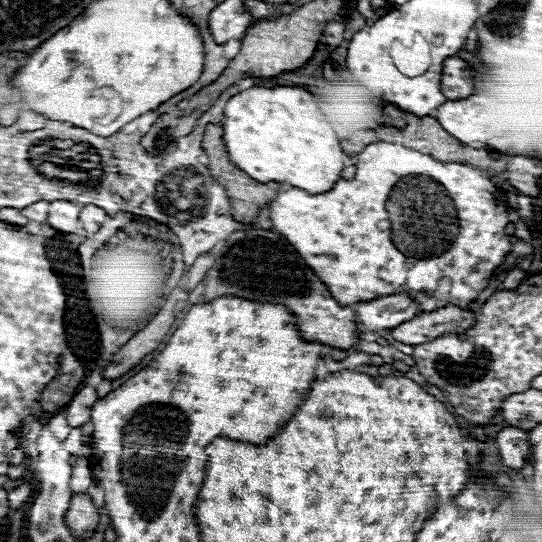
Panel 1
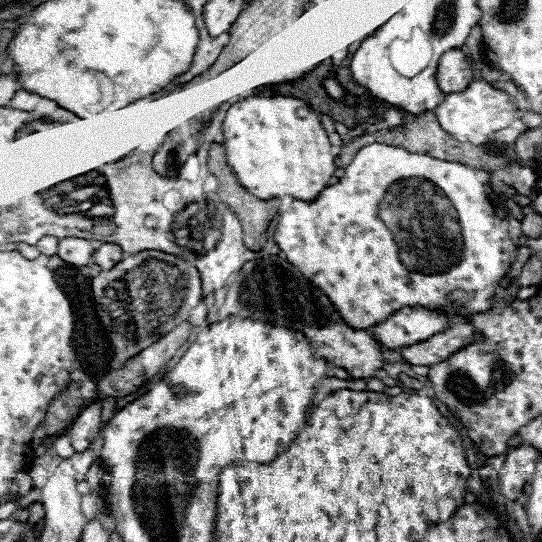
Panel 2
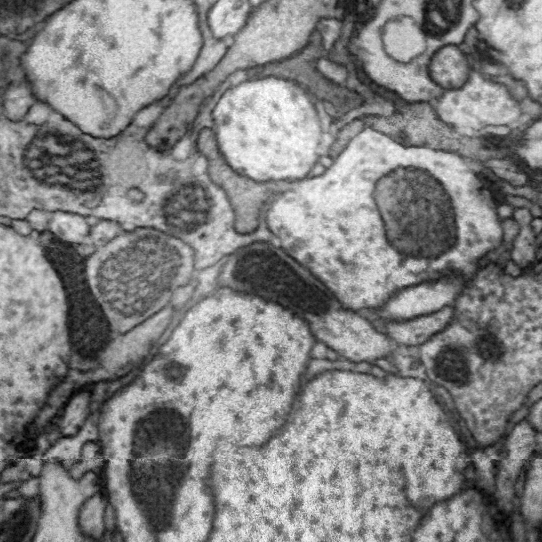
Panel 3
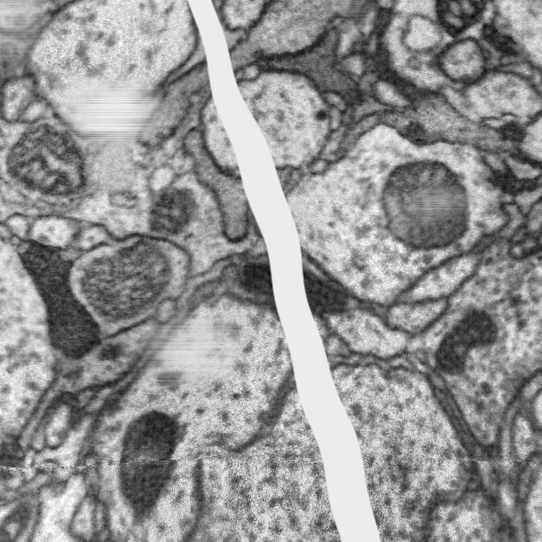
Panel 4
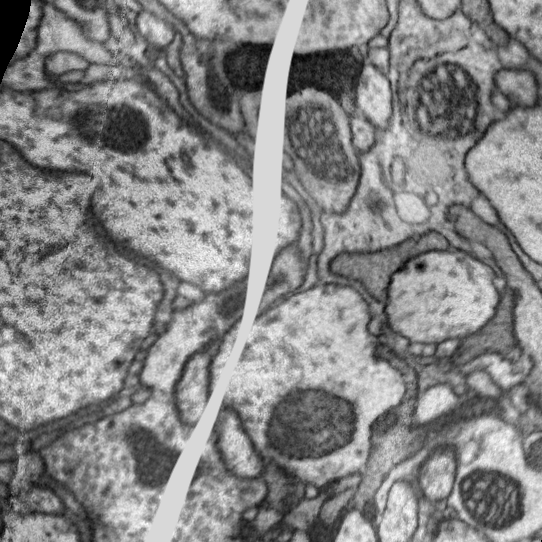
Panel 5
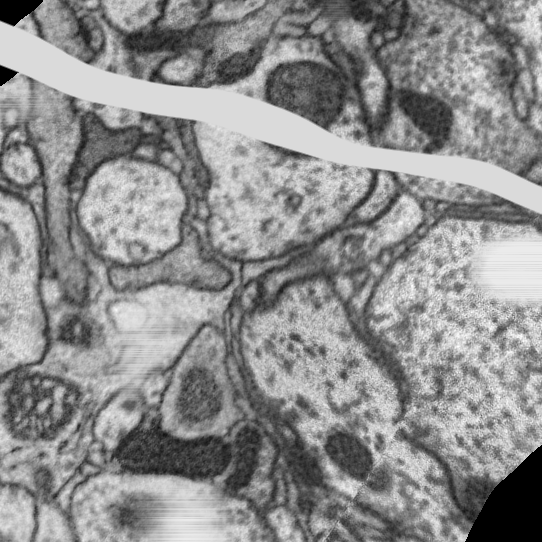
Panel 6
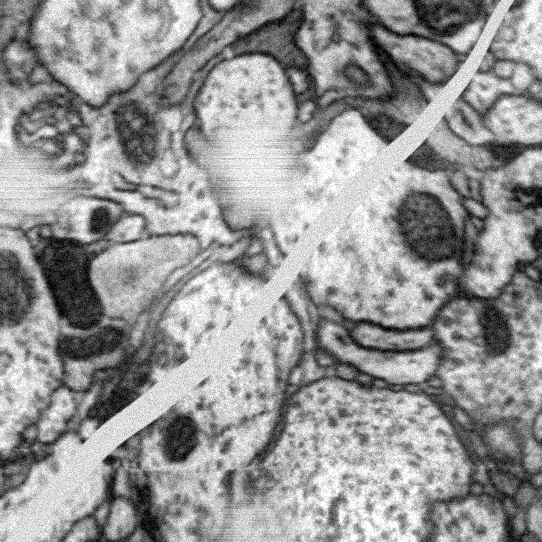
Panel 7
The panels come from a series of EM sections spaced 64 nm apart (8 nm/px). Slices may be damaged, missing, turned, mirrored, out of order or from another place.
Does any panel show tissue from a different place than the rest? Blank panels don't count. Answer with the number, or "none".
none

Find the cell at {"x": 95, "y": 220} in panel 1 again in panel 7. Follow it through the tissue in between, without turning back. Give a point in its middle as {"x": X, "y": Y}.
{"x": 127, "y": 228}

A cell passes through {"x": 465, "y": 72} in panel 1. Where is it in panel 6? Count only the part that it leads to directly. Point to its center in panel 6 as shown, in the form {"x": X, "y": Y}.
{"x": 187, "y": 5}

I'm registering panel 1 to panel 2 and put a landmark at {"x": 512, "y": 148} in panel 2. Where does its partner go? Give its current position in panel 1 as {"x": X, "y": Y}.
{"x": 515, "y": 153}

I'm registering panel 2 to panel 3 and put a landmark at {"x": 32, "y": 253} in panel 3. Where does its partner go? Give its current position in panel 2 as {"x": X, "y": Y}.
{"x": 41, "y": 271}

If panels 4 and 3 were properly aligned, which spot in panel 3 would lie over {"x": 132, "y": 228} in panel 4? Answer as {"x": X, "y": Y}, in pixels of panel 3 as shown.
{"x": 147, "y": 223}

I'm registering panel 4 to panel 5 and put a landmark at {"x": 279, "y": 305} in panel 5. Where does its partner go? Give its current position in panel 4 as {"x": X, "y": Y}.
{"x": 316, "y": 263}

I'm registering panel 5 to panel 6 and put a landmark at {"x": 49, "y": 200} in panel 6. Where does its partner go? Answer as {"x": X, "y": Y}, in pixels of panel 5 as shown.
{"x": 528, "y": 273}

